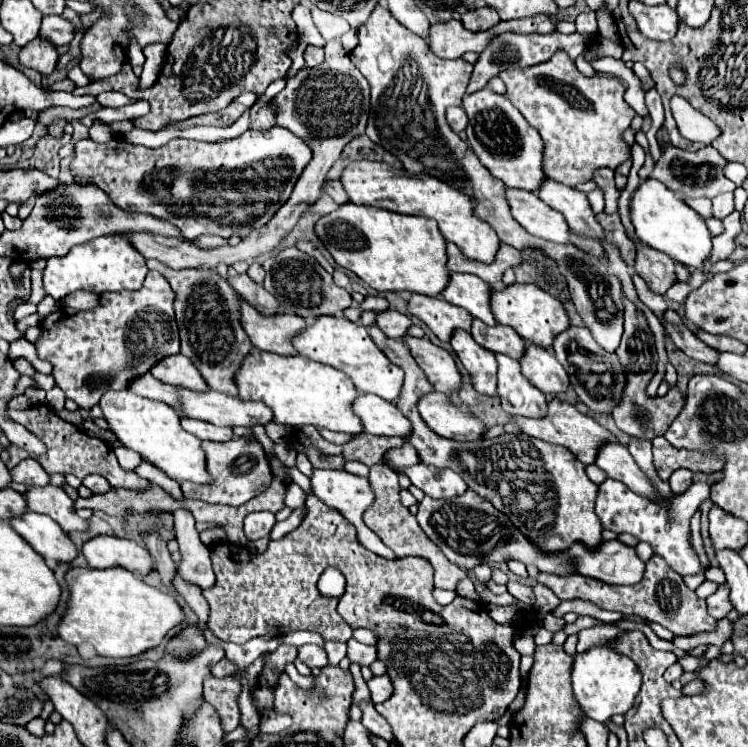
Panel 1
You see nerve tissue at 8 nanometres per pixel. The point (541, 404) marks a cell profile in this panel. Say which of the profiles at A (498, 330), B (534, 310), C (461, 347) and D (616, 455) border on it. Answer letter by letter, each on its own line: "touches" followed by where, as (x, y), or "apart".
A: touches (507, 356)
B: apart
C: touches (496, 373)
D: apart

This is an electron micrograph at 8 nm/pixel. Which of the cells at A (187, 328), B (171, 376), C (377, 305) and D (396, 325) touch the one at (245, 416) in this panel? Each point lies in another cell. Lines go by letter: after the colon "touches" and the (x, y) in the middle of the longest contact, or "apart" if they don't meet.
A: touches (223, 392)
B: touches (191, 390)
C: apart
D: apart

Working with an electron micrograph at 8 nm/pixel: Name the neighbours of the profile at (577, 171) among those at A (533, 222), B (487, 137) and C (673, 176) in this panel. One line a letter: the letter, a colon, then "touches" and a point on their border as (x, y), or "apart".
A: apart
B: touches (533, 128)
C: apart

